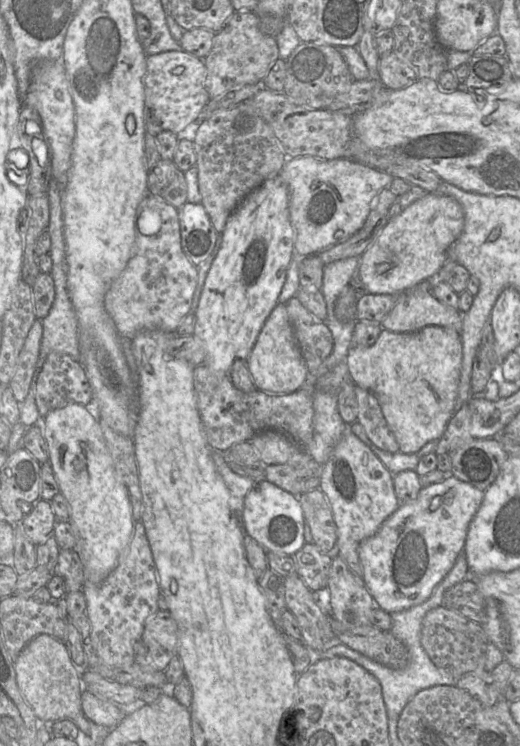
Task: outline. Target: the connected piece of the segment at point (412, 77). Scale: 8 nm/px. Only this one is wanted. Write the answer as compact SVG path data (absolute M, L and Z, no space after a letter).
M391 51L379 58L378 73L379 80L383 83L383 85L393 90L407 87L418 79L414 70L405 62L400 60L394 51Z

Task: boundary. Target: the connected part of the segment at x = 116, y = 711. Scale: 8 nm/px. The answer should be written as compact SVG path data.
M86 689L81 693L83 714L92 722L107 728L116 727L126 716L121 705L103 700Z

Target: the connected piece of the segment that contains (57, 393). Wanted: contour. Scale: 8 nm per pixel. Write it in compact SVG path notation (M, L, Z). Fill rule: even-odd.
M50 353L37 379L36 405L41 418L67 404L87 406L93 394L84 369L69 355Z

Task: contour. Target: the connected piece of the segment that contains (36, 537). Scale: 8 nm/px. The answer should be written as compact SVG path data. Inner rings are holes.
M40 498L21 523L28 539L37 546L53 535L57 520L50 501Z

